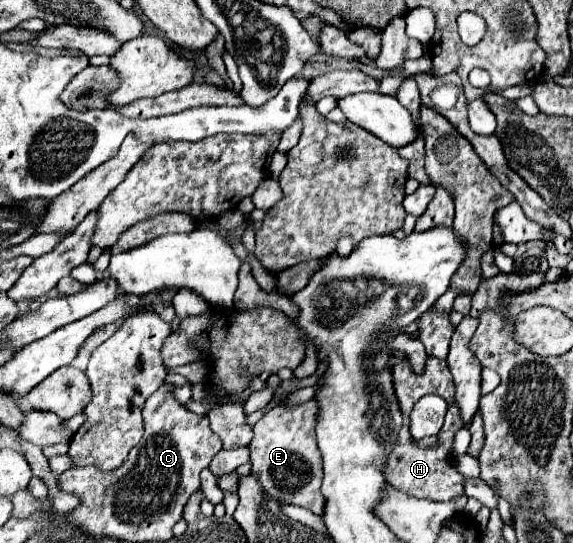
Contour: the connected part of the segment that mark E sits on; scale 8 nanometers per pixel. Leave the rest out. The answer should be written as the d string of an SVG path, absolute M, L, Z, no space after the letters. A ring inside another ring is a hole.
M310 399L300 405L288 407L286 403L278 401L274 409L270 409L256 425L254 425L254 439L250 441L250 463L252 463L252 473L260 481L264 493L274 497L280 503L292 503L300 505L314 515L322 517L324 515L324 495L320 491L322 485L322 455L316 445L316 419L318 419L318 401Z

